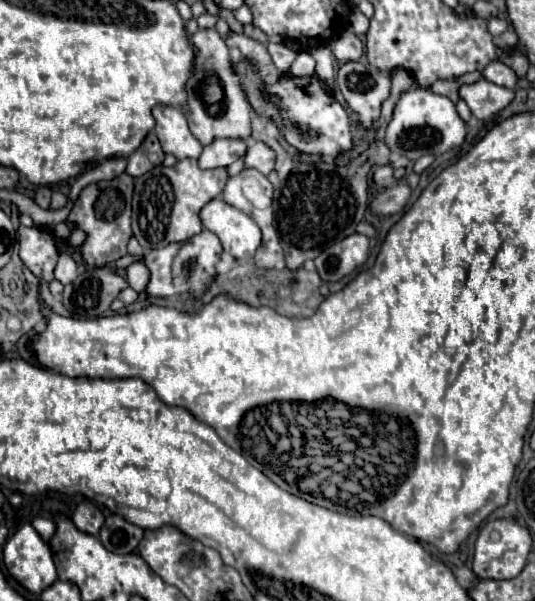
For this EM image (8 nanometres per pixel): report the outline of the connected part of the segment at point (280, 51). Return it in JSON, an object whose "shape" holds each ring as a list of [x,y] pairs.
{"shape":[[[267,44],[267,50],[269,50],[271,58],[273,58],[273,64],[275,64],[277,70],[281,70],[281,72],[287,72],[289,66],[293,64],[295,56],[297,56],[297,54],[295,54],[293,50],[289,50],[285,44]]]}

